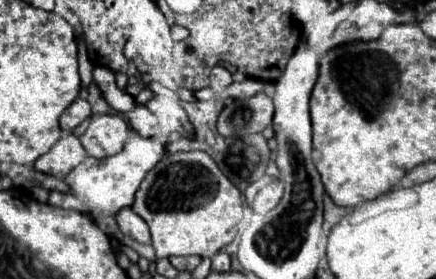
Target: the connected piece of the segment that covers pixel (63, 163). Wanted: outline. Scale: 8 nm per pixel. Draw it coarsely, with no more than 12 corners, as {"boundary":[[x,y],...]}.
{"boundary":[[73,133],[63,135],[33,167],[67,177],[87,159]]}

